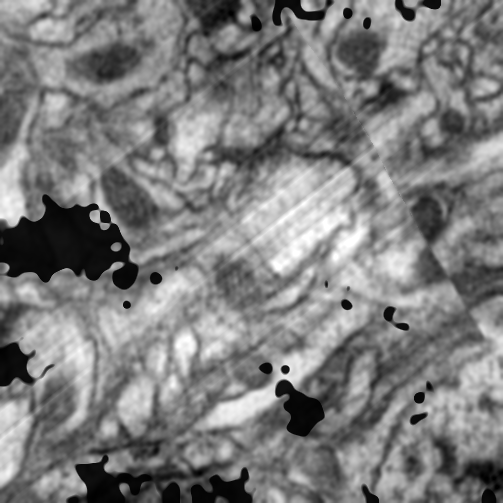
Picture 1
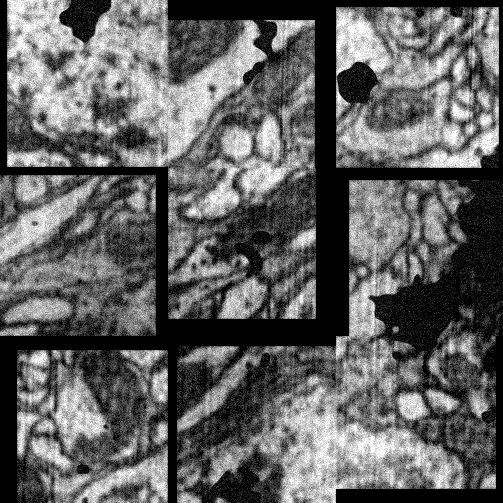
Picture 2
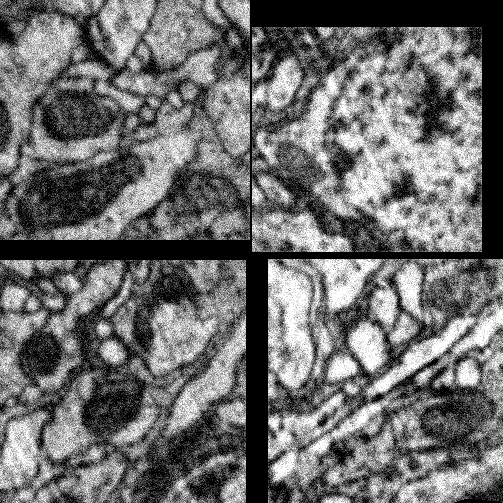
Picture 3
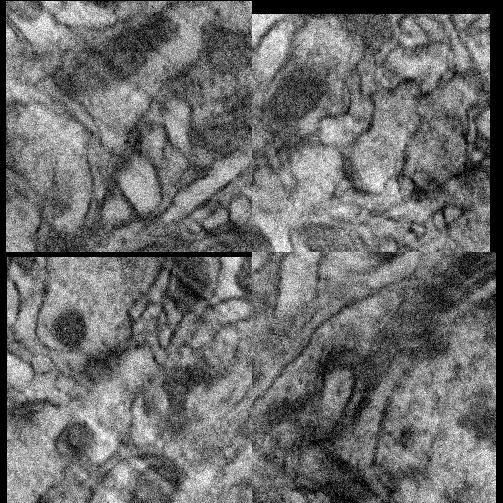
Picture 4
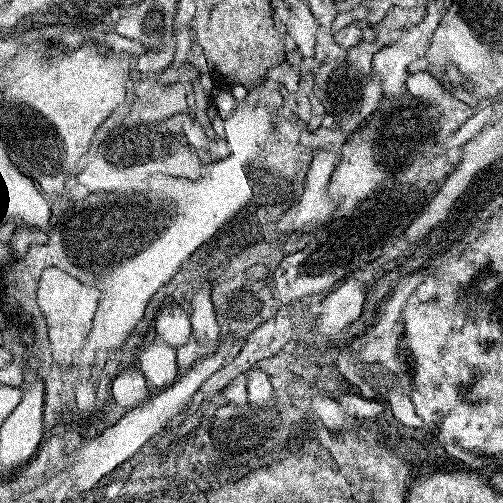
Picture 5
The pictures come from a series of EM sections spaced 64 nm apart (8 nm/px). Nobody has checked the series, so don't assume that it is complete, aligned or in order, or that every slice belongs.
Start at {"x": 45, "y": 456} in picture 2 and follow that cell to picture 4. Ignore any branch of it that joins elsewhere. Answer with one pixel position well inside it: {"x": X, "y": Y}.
{"x": 144, "y": 432}

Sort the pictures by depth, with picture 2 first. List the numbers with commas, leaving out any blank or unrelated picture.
2, 5, 3, 4, 1

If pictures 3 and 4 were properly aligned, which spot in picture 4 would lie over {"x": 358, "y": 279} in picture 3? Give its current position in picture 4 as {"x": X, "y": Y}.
{"x": 128, "y": 124}

